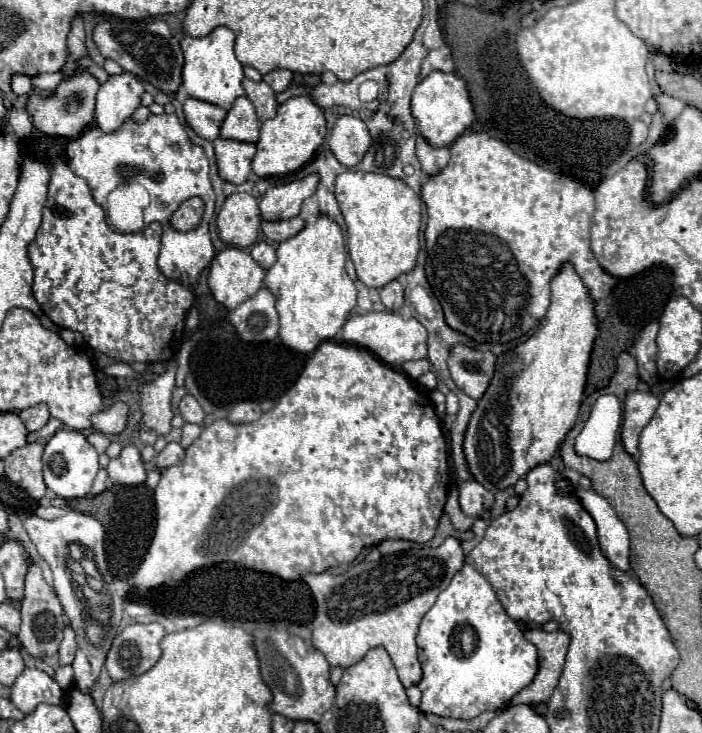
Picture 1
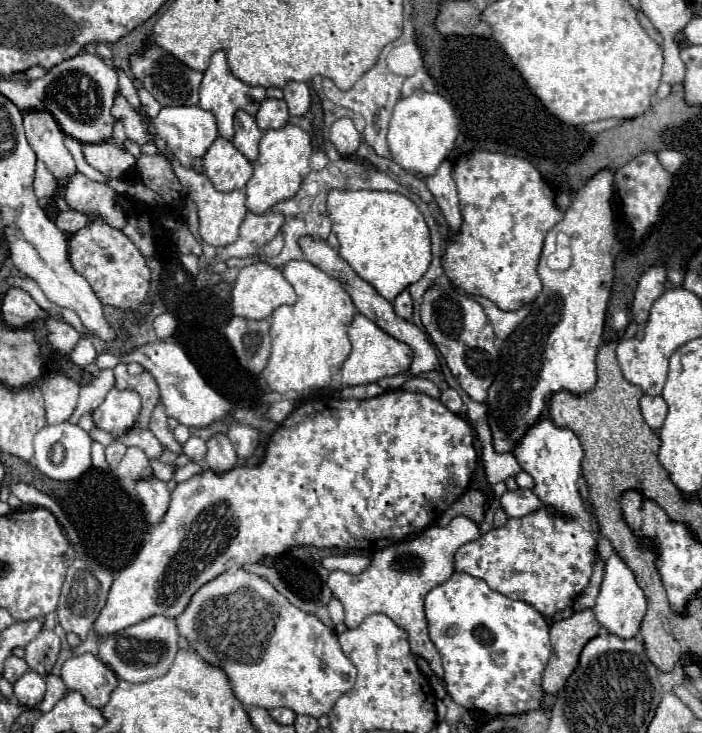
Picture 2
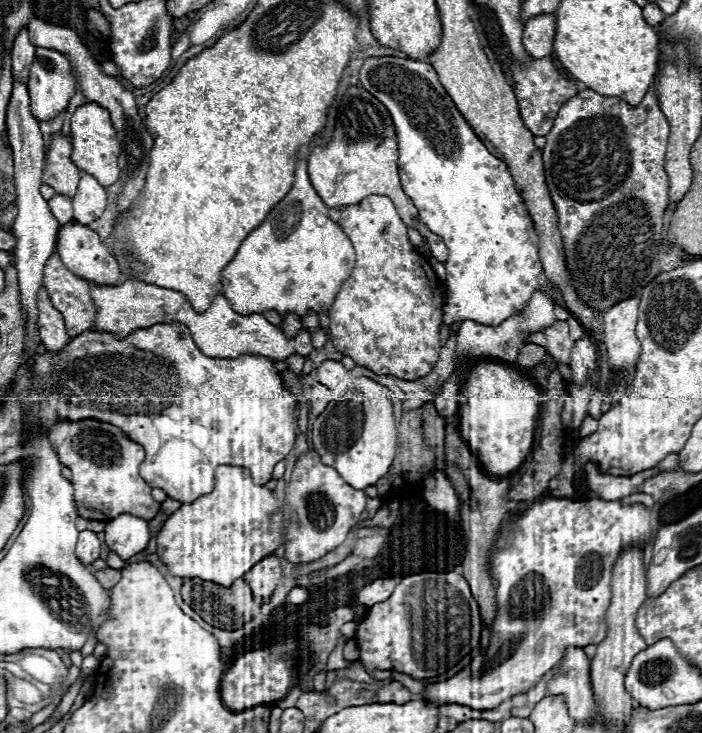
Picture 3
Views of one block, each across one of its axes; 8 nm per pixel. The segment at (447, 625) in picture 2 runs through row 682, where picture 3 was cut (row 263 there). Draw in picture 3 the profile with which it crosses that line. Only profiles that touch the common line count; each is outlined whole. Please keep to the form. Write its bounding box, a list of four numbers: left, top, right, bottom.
[360,56,548,326]

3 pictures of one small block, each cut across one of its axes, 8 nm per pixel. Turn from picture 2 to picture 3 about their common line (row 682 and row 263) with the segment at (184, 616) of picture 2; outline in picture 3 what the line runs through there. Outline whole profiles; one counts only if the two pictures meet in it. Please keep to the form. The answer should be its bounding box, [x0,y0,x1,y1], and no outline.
[222,152,356,316]

